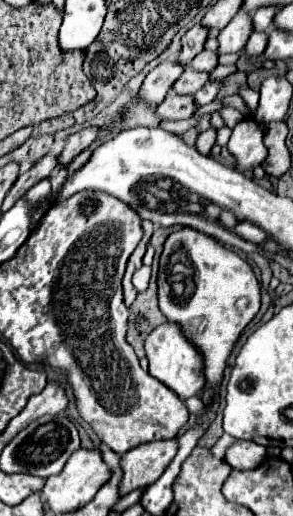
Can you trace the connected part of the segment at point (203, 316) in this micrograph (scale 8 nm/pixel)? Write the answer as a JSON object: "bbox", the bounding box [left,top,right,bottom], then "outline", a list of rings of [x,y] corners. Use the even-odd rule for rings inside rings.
{"bbox":[158,227,260,407],"outline":[[[184,227],[174,231],[164,243],[158,273],[158,305],[166,321],[178,323],[186,339],[190,339],[202,355],[206,385],[200,399],[208,407],[218,397],[228,355],[240,333],[260,311],[258,279],[244,259],[224,249],[216,239]]]}

